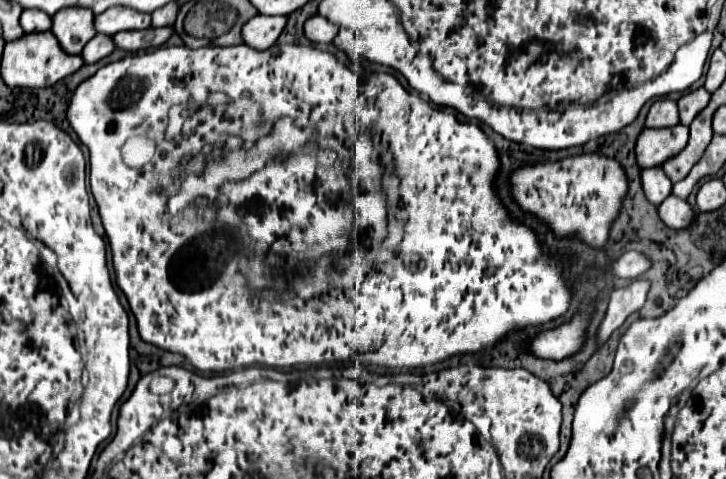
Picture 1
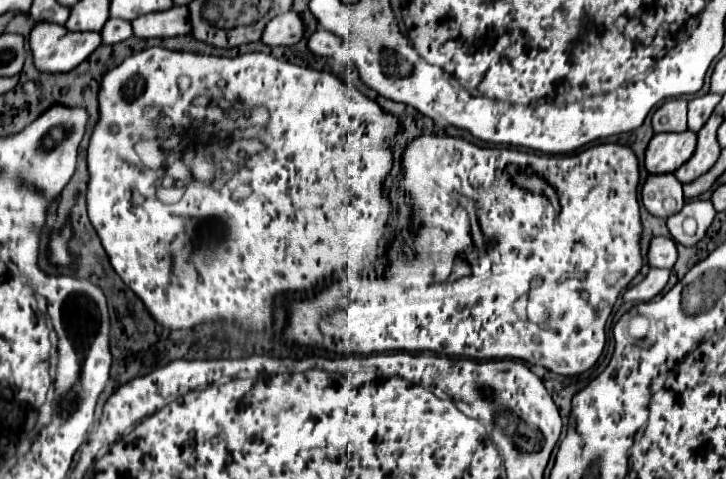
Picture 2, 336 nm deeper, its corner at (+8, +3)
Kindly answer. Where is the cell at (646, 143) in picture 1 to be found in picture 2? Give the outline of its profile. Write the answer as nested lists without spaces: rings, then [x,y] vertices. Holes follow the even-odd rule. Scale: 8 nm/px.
[[[690,130],[680,134],[656,134],[646,148],[644,166],[650,174],[668,174],[688,162],[694,150],[696,134]]]

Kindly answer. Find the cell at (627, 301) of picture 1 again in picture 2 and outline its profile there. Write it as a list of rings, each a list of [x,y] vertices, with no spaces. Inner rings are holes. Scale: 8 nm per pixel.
[[[652,268],[640,284],[636,284],[624,292],[624,302],[648,302],[648,300],[652,300],[656,294],[662,292],[662,288],[668,282],[668,276],[670,276],[670,270]]]

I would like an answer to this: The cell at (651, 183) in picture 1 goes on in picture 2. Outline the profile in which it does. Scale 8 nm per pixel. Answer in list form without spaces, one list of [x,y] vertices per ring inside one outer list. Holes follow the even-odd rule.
[[[658,174],[648,176],[644,188],[642,188],[642,202],[646,210],[654,216],[668,218],[682,210],[684,196],[682,196],[682,184],[674,174]]]

